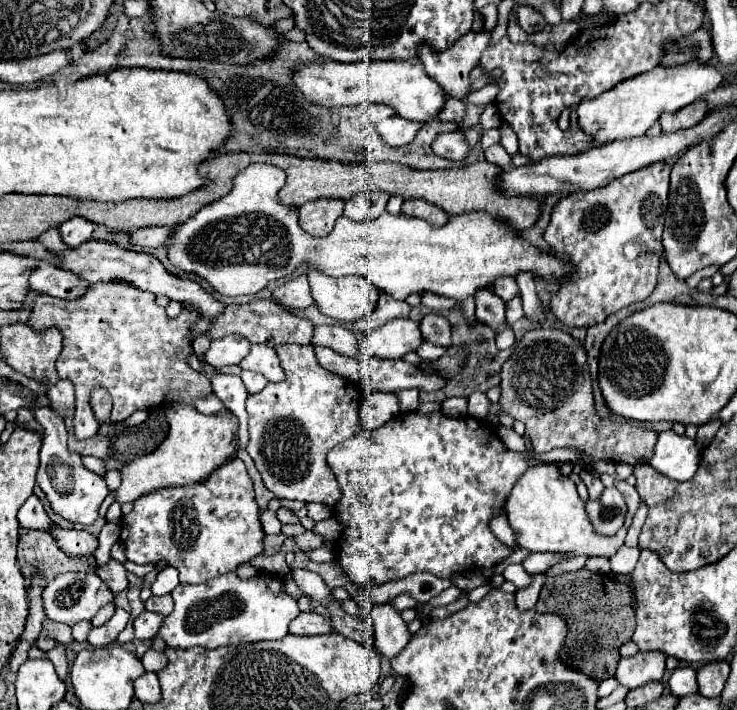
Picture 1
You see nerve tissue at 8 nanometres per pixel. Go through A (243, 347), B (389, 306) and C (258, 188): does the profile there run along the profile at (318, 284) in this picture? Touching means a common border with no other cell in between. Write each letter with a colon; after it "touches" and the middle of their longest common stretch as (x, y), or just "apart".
A: apart
B: touches (371, 311)
C: touches (346, 275)

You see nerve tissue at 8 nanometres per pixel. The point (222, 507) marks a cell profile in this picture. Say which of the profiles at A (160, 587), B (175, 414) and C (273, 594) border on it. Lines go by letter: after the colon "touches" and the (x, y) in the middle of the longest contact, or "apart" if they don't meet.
A: touches (177, 571)
B: touches (184, 484)
C: touches (208, 580)

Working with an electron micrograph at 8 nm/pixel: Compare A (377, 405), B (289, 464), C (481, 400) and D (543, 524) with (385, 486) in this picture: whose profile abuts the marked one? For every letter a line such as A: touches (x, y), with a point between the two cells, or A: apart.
A: touches (382, 424)
B: touches (331, 469)
C: touches (474, 417)
D: touches (514, 483)

